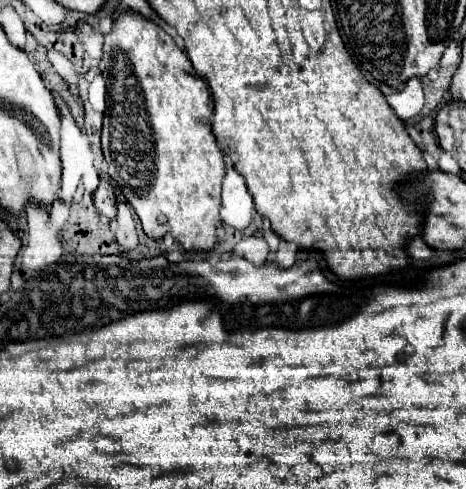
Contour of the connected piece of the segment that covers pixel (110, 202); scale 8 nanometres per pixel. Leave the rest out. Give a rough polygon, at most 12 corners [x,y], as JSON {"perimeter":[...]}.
{"perimeter":[[99,182],[93,194],[101,216],[115,216],[115,190],[111,182]]}

